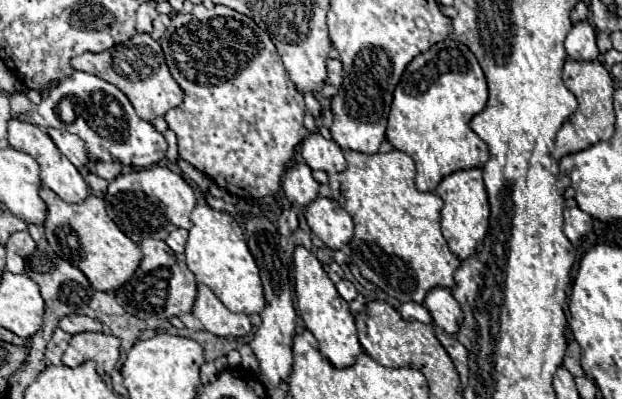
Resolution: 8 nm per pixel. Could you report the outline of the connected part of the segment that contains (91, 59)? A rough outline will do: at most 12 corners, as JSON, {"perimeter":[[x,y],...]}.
{"perimeter":[[135,34],[75,70],[117,86],[151,122],[183,102],[163,50]]}

